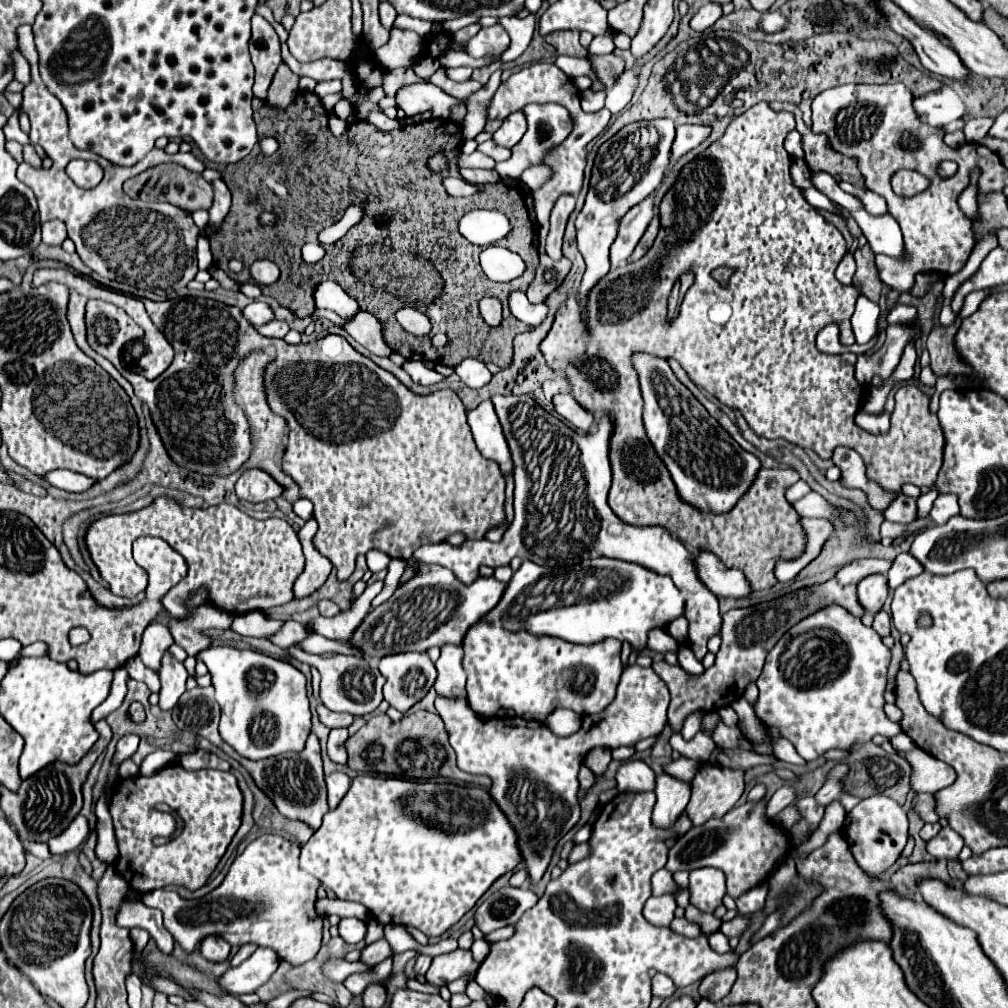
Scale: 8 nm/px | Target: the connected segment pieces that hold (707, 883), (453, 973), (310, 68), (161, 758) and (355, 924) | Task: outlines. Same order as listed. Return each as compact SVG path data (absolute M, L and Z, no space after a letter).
M713 867L693 869L689 873L691 903L701 913L713 913L725 895L725 875Z
M455 949L451 953L443 953L433 957L433 963L427 971L427 981L431 985L447 985L459 977L475 979L479 969L479 963L475 963L471 951L467 949Z
M283 43L281 45L281 53L283 53L283 61L289 65L289 69L293 73L297 73L299 77L307 75L307 77L313 77L315 81L327 81L327 79L343 79L345 75L353 73L351 71L351 65L345 63L345 61L337 61L337 59L331 59L331 57L325 57L325 59L317 59L313 63L299 63L287 49L287 45Z
M157 749L157 751L149 753L149 755L143 759L143 763L139 765L139 775L141 775L141 777L151 777L151 775L155 775L157 771L165 769L169 763L173 763L175 757L177 757L177 755L171 753L171 751Z
M341 919L339 921L339 935L347 943L359 943L365 937L367 925L361 919Z

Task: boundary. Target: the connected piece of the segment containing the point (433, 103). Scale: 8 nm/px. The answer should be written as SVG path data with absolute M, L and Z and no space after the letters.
M411 83L411 85L403 85L397 95L397 107L401 107L407 117L427 111L433 111L433 117L439 119L447 119L449 117L449 109L459 103L459 99L447 95L445 91L441 91L437 85L433 83Z

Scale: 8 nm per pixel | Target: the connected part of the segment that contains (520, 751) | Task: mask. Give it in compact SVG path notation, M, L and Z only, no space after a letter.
M631 665L623 671L619 687L617 687L617 697L599 715L585 715L581 729L573 733L571 737L557 737L547 729L547 725L539 721L527 721L523 717L479 719L473 713L473 709L469 709L465 699L455 699L455 701L447 701L445 697L435 699L435 709L439 711L445 723L445 731L449 733L449 743L457 753L457 767L471 775L491 777L493 785L489 793L517 833L517 845L521 851L521 859L527 867L529 883L541 881L543 873L547 871L551 863L551 857L559 839L567 835L573 829L573 825L581 819L581 807L579 807L579 797L577 797L579 793L577 777L585 755L593 747L607 747L607 749L621 747L621 745L633 747L641 739L659 735L667 723L667 707L669 707L667 685L661 681L661 677L657 677L657 673L653 673L651 667L645 669L639 665Z

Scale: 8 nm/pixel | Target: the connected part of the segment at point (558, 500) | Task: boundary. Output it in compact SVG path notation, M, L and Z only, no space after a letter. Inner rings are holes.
M495 395L491 401L493 401L493 405L495 405L495 413L497 413L497 417L499 417L499 421L501 421L503 435L505 435L505 439L507 439L507 443L509 443L511 457L513 457L513 463L515 463L515 519L513 519L513 523L511 523L509 529L505 531L505 537L503 537L499 543L485 543L485 539L467 539L467 541L461 543L461 545L451 545L451 543L445 543L445 541L443 541L443 543L435 543L435 545L421 545L421 547L417 549L417 553L413 553L413 559L415 559L419 565L441 565L441 567L453 571L453 575L455 575L463 585L469 585L471 581L477 579L481 565L487 565L487 567L509 565L509 561L511 561L513 557L517 557L517 555L523 555L523 559L529 559L529 561L533 561L533 563L537 563L537 565L543 565L543 567L569 567L569 565L575 565L575 563L581 563L581 561L587 561L587 559L597 559L597 557L611 557L611 559L621 559L621 561L627 561L627 563L637 563L637 565L641 565L641 567L645 567L645 569L651 569L651 571L657 573L657 575L669 575L669 577L673 579L673 583L681 589L681 593L683 593L683 597L685 597L685 613L683 613L683 615L685 615L685 619L689 621L689 637L687 637L687 643L689 643L689 647L693 649L695 657L697 657L697 659L703 659L705 653L707 653L705 645L707 645L709 637L717 635L719 629L721 629L721 615L719 615L717 597L705 587L705 583L703 583L703 581L699 579L699 575L697 575L697 567L695 567L695 557L693 557L693 553L689 553L681 541L673 539L673 537L671 537L665 529L661 529L661 527L631 527L631 525L625 525L625 523L609 509L609 505L607 505L607 493L609 493L609 485L611 485L609 439L611 439L611 435L613 435L613 431L615 431L615 421L613 421L613 417L611 417L609 413L603 413L595 431L589 431L589 433L585 433L585 435L573 435L565 423L561 423L561 421L555 419L551 413L547 413L545 409L541 409L539 403L537 403L531 395ZM567 435L569 435L569 437L573 435L571 441L577 441L575 445L579 447L579 453L581 453L581 467L577 467L577 469L569 469L569 467L567 467L567 451L565 451L565 449L567 449Z

